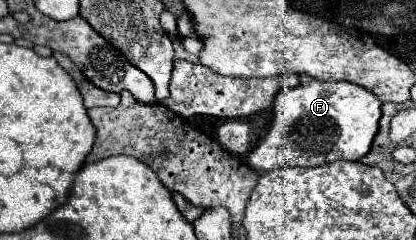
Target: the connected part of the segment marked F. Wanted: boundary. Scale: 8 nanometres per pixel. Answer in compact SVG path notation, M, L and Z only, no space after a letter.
M311 80L297 88L277 92L277 118L265 140L249 154L249 166L257 170L273 170L273 166L321 166L339 158L359 160L373 142L381 118L381 100L353 82L321 82Z

